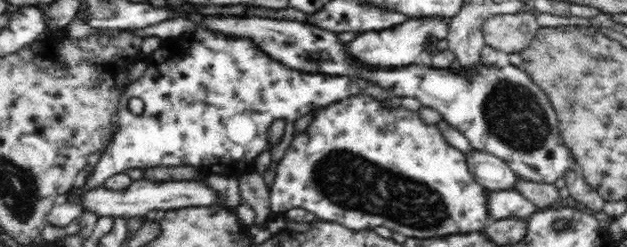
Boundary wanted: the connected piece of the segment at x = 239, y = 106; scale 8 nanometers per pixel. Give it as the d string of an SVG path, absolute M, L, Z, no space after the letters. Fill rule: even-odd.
M196 24L189 32L179 35L179 37L173 37L170 40L161 41L159 49L151 52L147 56L146 61L148 67L144 75L139 77L139 79L130 82L127 89L125 89L125 93L121 95L121 101L119 101L119 106L117 107L116 129L113 142L100 155L100 160L94 167L94 174L92 176L89 175L86 188L78 190L72 187L67 194L59 195L55 201L53 209L47 215L47 223L49 225L52 225L53 227L69 227L73 221L78 221L82 215L80 205L78 205L78 197L89 188L101 186L101 183L105 182L106 179L109 179L109 177L117 173L124 172L126 169L139 168L143 170L149 167L192 167L205 176L219 175L229 178L234 177L239 180L240 176L249 175L249 173L254 171L254 161L259 155L261 155L261 153L263 153L263 151L270 150L272 163L278 164L279 161L285 157L285 151L289 149L293 139L297 135L295 121L301 119L303 115L315 112L317 109L321 109L322 106L333 105L334 103L343 101L343 99L347 97L355 97L355 94L368 95L379 102L386 98L391 98L390 93L377 90L375 85L370 85L370 83L362 82L360 80L343 80L338 76L322 76L321 74L311 74L307 76L299 70L293 70L288 66L283 66L280 61L274 60L269 54L265 53L261 48L258 48L258 45L254 44L254 41L251 41L247 37L226 36L225 33L217 33L211 29L206 29L206 25L203 24ZM133 97L141 99L144 103L144 110L140 115L131 112L129 109L129 99L133 99ZM277 119L283 119L283 121L285 121L286 132L284 133L285 136L280 145L279 143L277 143L277 145L272 145L268 138L267 129L269 129L271 123L277 121Z

